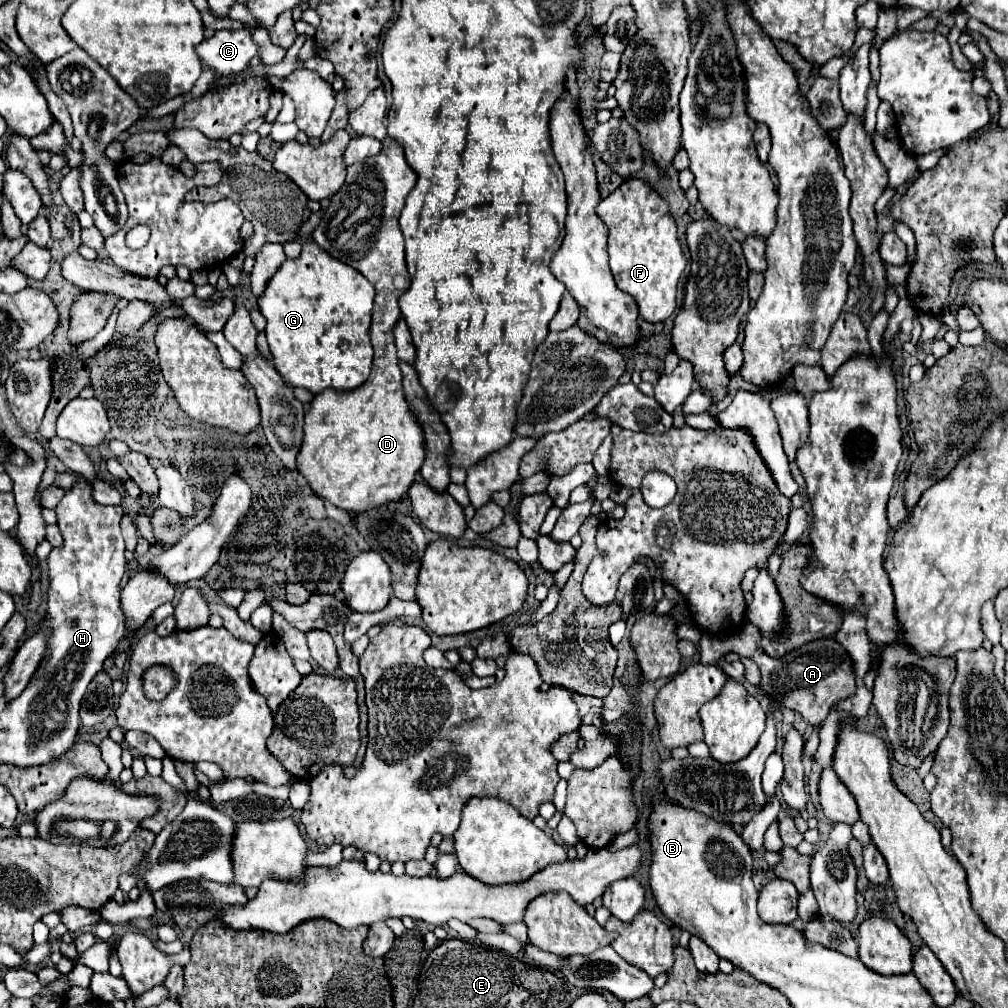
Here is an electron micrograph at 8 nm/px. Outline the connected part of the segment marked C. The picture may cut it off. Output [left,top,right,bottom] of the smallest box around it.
[196,27,258,77]

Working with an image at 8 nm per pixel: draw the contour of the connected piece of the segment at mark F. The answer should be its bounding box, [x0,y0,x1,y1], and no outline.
[596,179,688,321]

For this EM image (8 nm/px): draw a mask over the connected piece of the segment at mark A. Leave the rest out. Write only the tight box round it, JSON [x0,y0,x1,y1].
[702,625,856,725]

